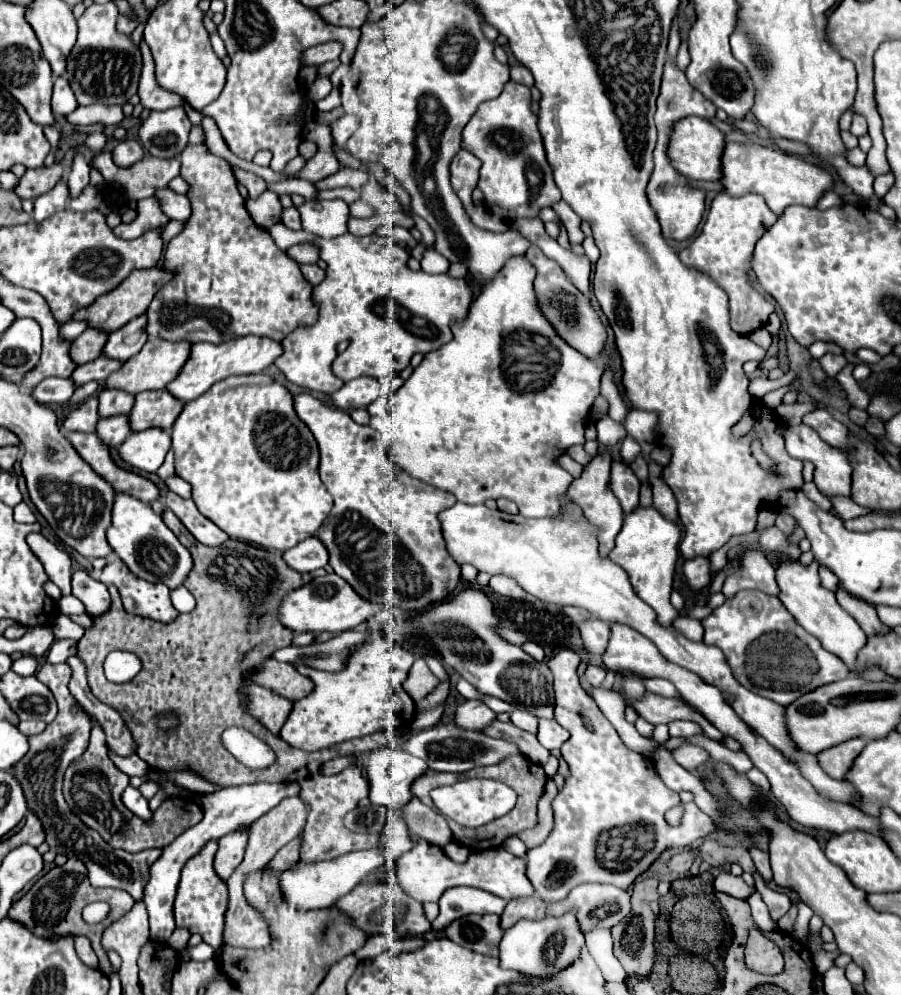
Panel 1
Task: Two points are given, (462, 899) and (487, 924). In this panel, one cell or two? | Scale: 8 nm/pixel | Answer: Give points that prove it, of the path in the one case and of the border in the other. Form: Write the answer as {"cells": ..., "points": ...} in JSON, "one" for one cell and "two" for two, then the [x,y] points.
{"cells":"two","points":[[443,932],[452,921],[466,915],[501,915]]}

